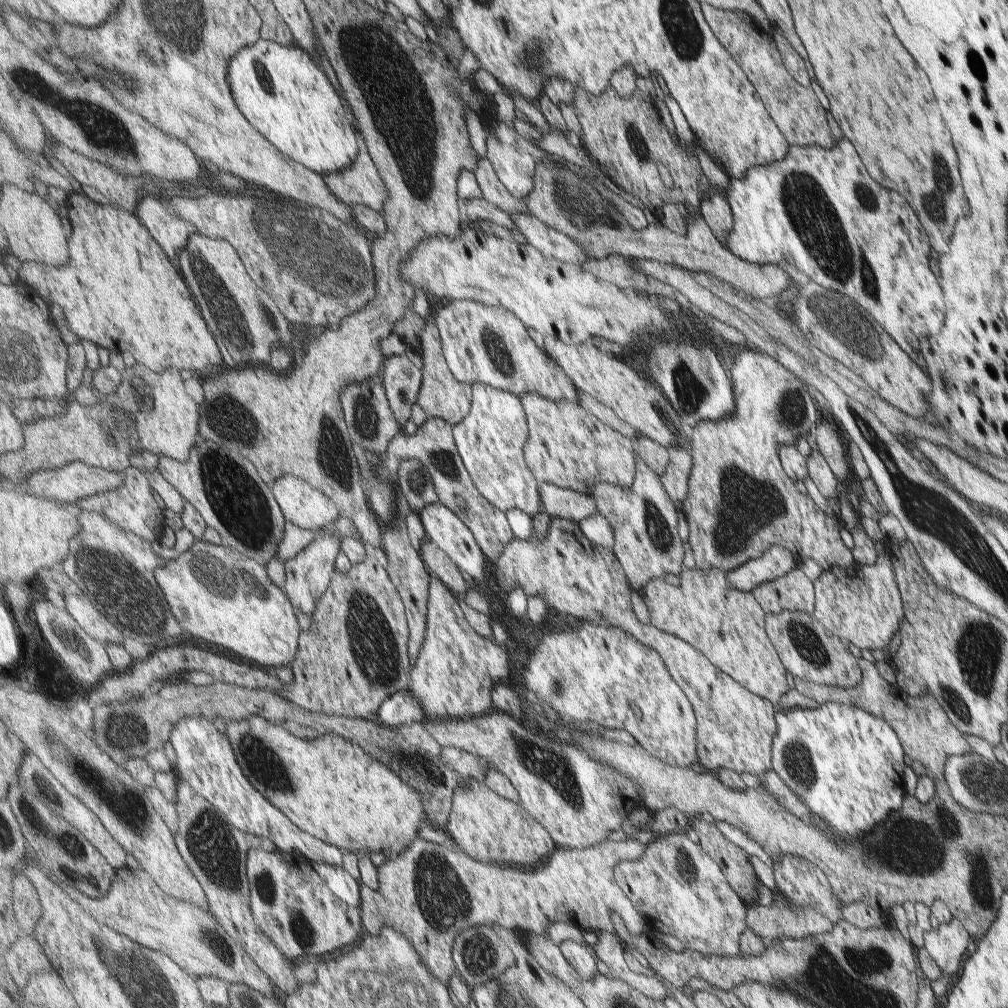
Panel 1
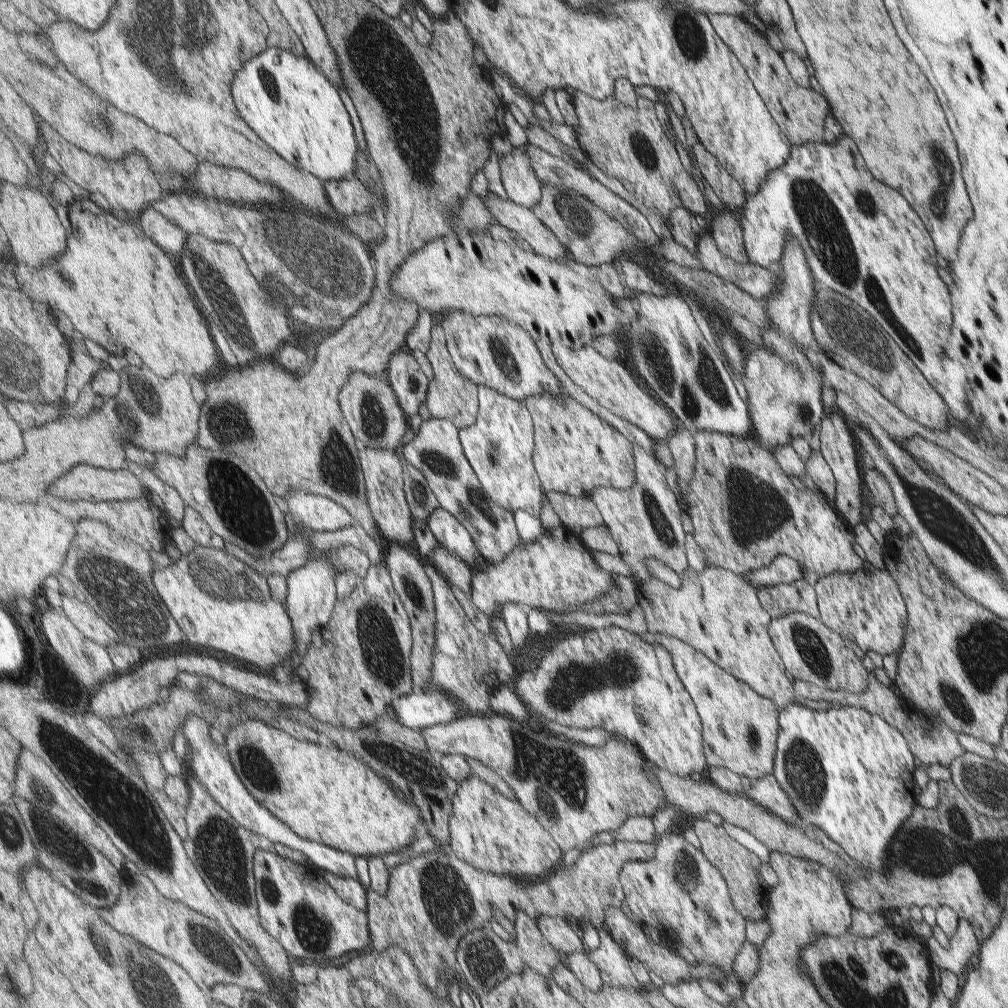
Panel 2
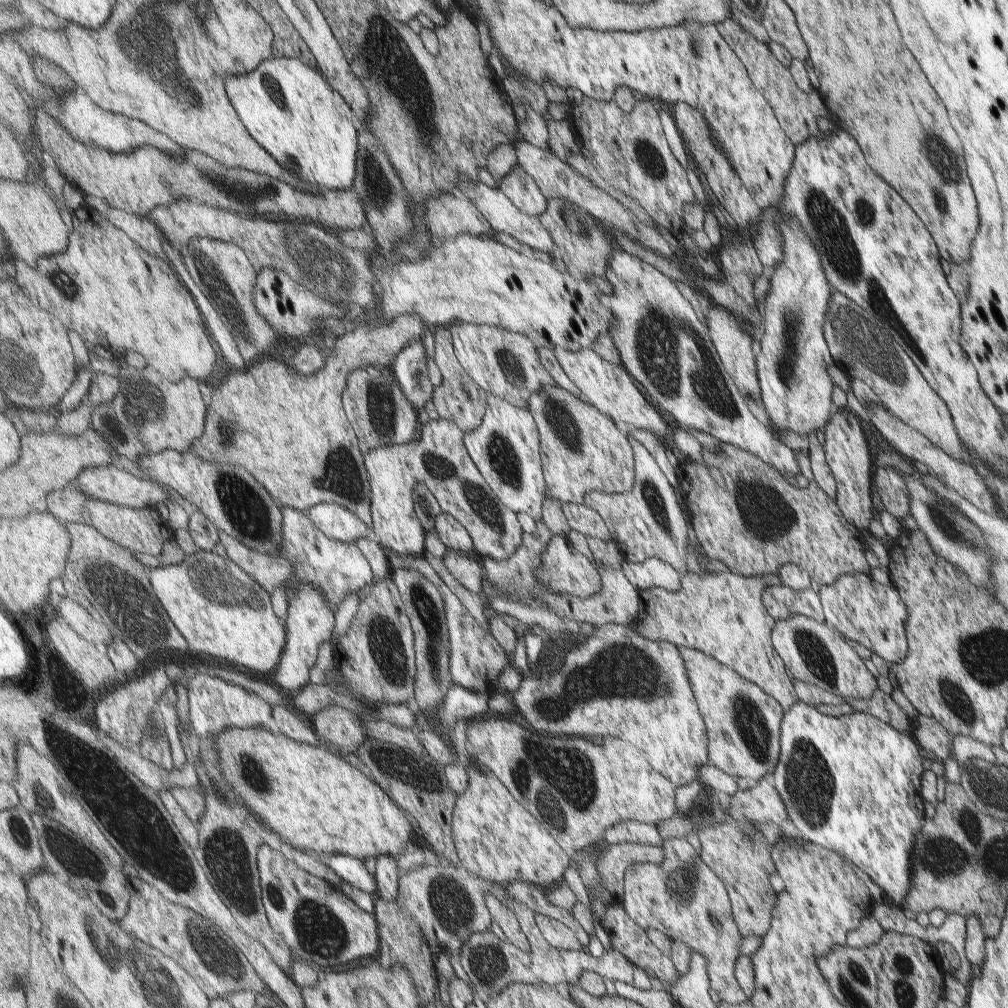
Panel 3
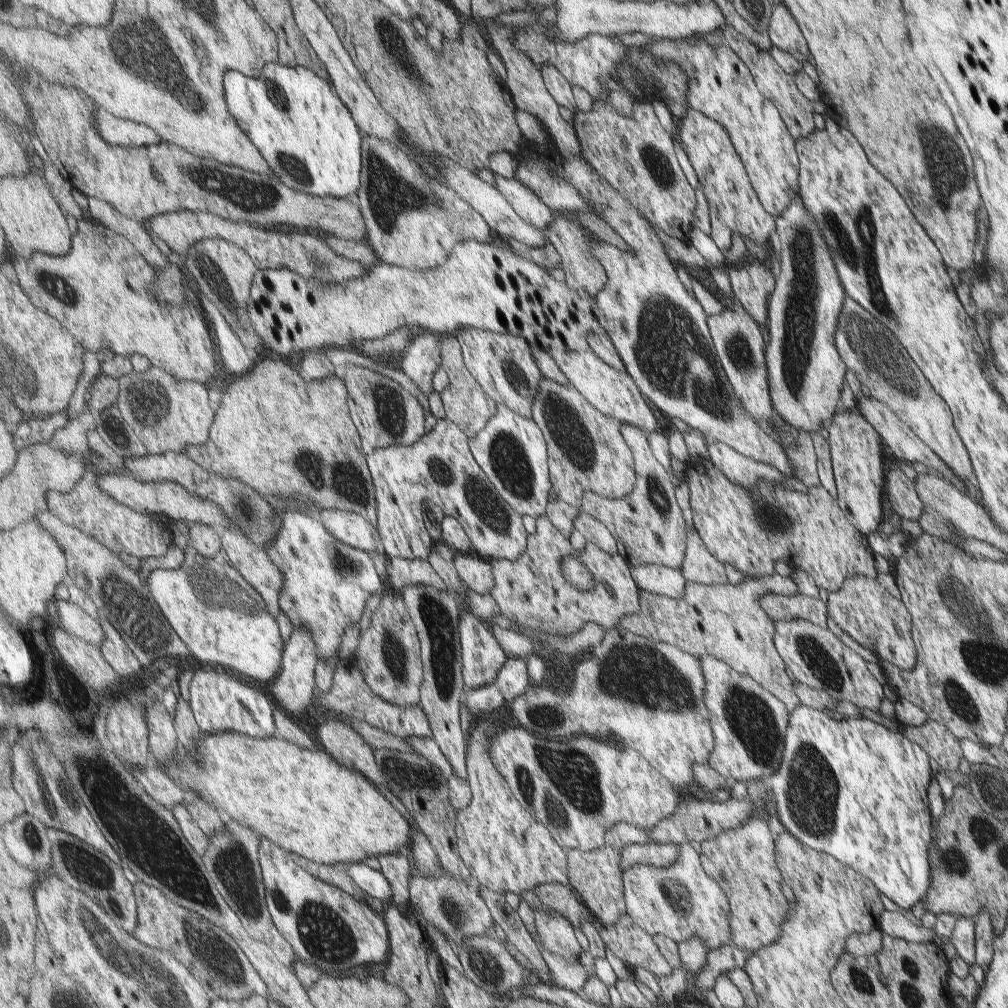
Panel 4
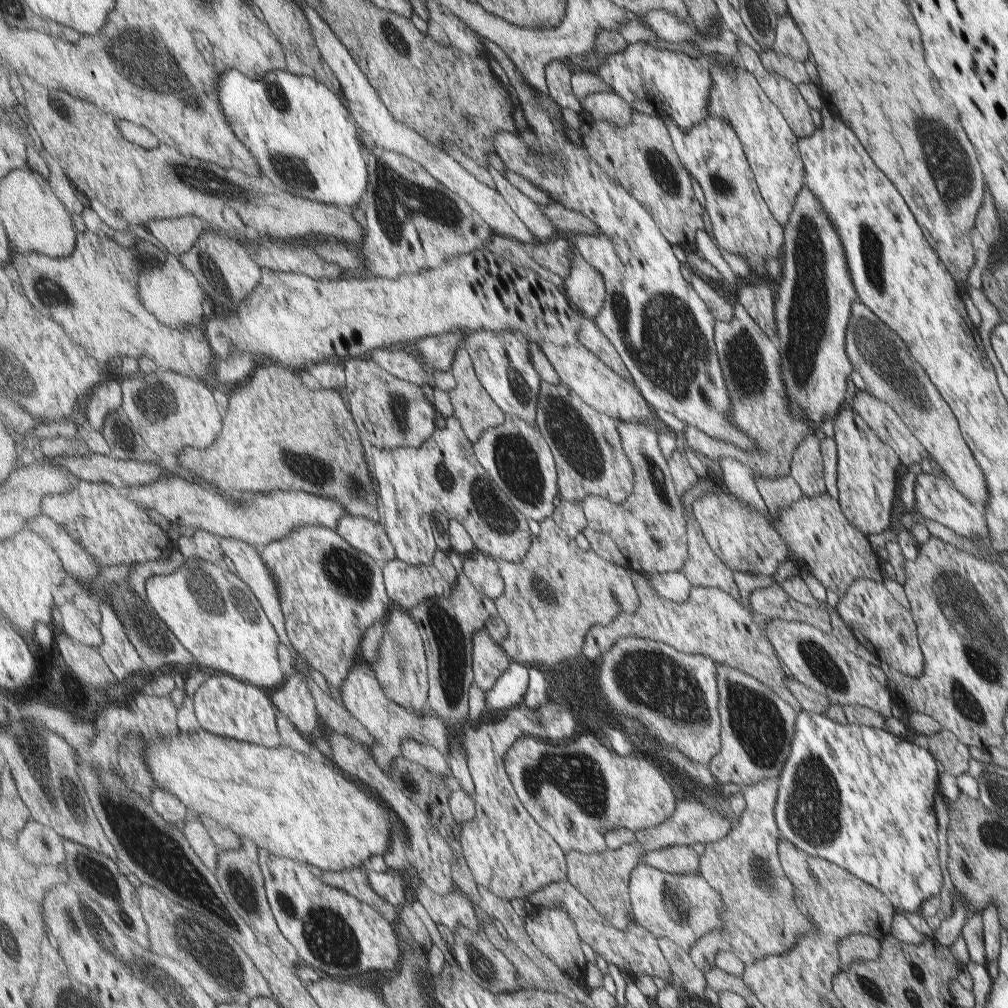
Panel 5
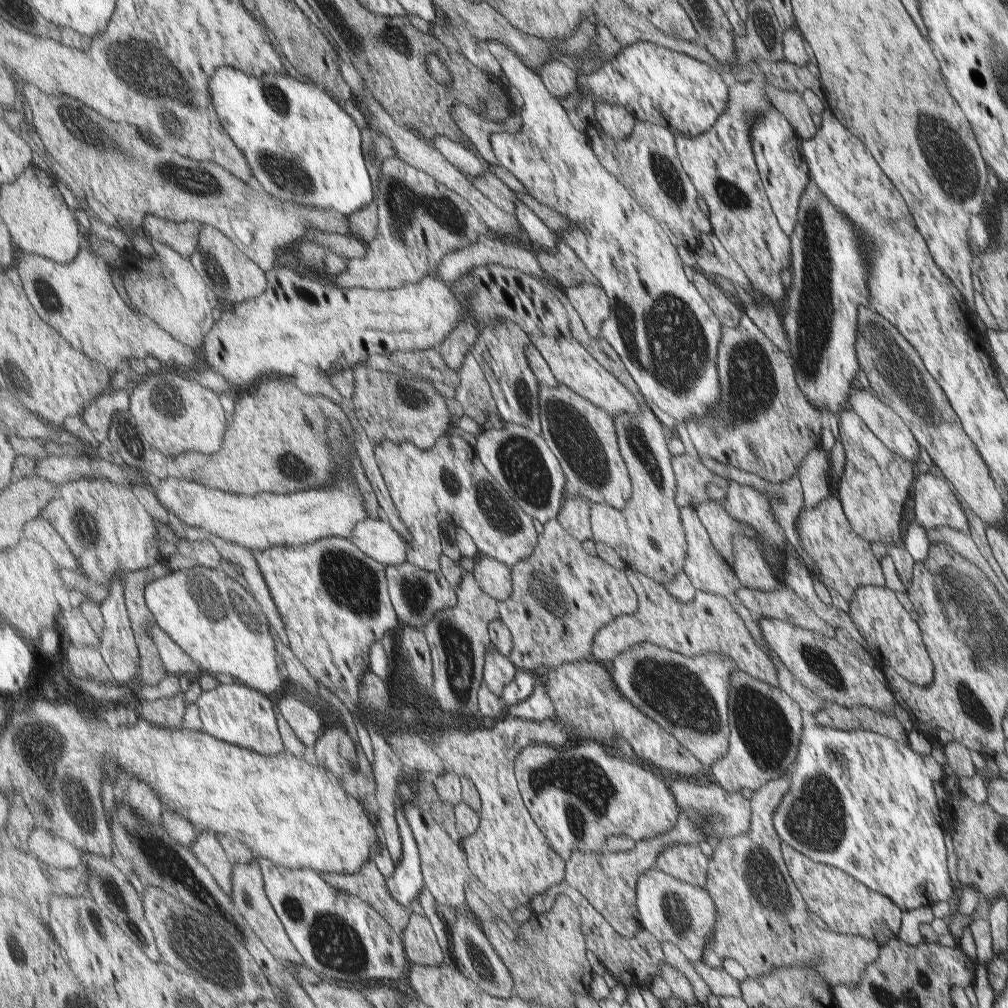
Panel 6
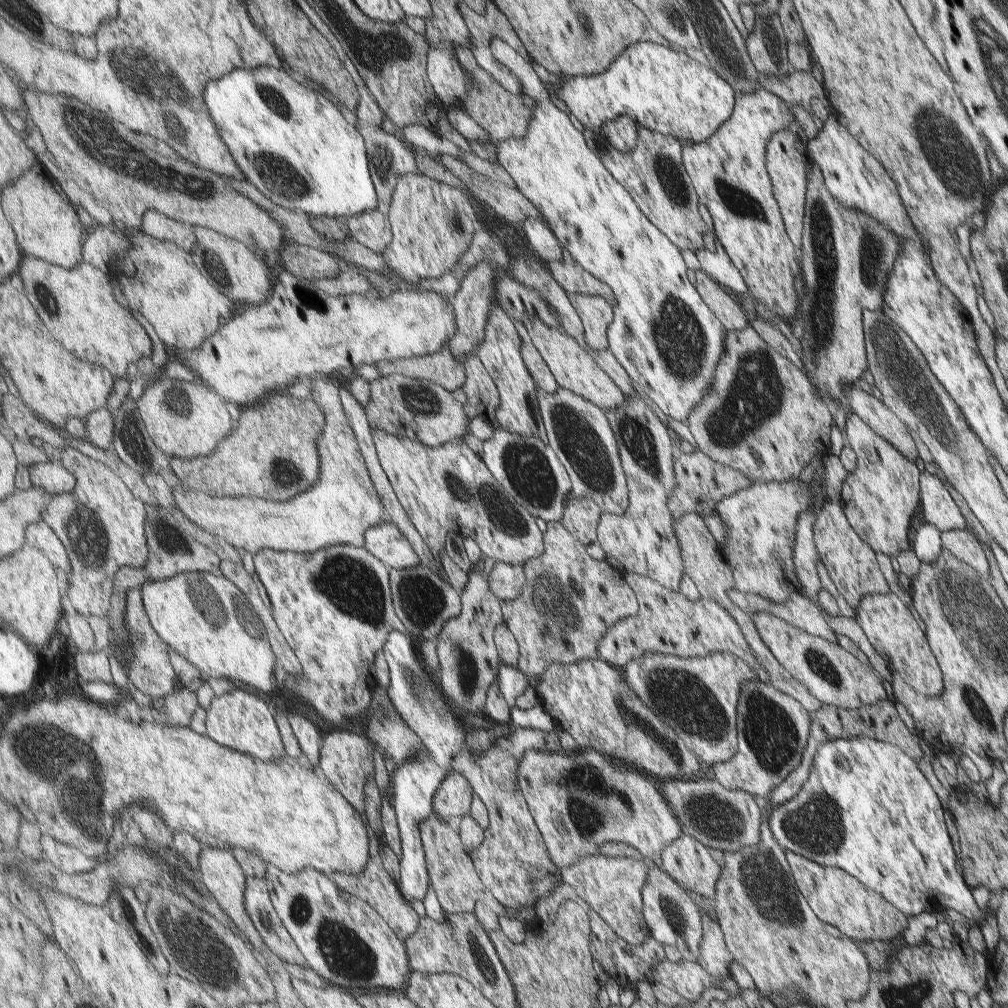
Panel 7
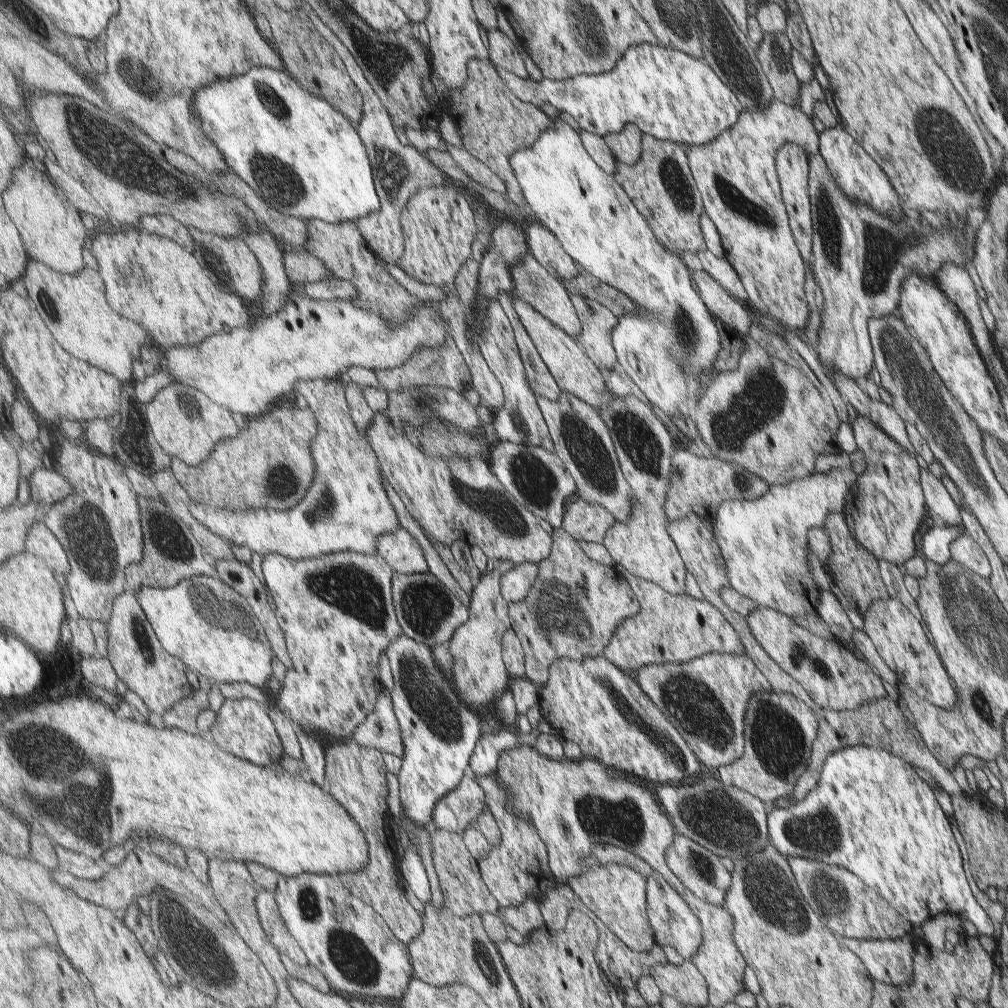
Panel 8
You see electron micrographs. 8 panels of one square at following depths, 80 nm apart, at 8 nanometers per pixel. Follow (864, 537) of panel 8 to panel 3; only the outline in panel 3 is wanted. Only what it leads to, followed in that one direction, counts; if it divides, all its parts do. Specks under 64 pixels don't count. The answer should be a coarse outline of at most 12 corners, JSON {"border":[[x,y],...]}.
{"border":[[839,408],[824,426],[837,506],[871,522],[873,463],[860,420]]}

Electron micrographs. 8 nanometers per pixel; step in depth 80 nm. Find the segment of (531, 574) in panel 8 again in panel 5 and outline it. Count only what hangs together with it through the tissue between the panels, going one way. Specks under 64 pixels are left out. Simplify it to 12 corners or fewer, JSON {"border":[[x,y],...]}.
{"border":[[478,551],[463,556],[462,570],[493,600],[505,593],[495,558]]}

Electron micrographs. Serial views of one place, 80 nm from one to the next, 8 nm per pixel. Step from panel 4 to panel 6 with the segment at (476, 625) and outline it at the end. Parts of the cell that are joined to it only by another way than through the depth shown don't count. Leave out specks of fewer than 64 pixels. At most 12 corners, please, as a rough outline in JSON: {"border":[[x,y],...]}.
{"border":[[494,646],[485,656],[483,682],[503,696],[517,666]]}

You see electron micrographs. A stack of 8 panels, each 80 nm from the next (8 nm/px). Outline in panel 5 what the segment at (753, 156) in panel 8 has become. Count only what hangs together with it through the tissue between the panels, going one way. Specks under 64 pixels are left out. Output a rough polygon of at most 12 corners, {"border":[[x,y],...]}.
{"border":[[729,122],[681,131],[673,149],[705,197],[714,242],[772,282],[784,230]]}

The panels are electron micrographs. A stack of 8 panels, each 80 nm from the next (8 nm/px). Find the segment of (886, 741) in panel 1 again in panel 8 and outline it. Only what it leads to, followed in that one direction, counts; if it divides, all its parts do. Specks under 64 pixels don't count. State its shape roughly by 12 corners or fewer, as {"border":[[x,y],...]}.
{"border":[[865,745],[766,807],[785,857],[846,868],[913,927],[973,898],[909,762]]}

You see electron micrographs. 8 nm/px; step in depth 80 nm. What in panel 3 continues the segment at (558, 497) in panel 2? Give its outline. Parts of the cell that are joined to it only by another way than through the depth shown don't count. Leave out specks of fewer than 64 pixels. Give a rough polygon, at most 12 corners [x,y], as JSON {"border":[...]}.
{"border":[[563,503],[571,528],[613,540],[605,519],[583,504]]}

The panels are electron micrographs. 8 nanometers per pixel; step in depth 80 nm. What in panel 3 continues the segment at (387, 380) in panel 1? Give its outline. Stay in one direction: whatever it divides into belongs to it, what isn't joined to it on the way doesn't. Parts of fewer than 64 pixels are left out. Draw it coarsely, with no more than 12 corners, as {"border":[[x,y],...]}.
{"border":[[419,339],[390,369],[416,410],[433,400],[427,348]]}

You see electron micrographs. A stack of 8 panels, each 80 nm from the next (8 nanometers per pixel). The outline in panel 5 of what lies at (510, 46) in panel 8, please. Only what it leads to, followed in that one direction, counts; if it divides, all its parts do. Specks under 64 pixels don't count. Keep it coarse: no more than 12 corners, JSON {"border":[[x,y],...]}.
{"border":[[483,45],[525,109],[496,153],[601,234],[596,325],[646,402],[731,426],[715,319],[651,216],[571,142],[559,104]]}

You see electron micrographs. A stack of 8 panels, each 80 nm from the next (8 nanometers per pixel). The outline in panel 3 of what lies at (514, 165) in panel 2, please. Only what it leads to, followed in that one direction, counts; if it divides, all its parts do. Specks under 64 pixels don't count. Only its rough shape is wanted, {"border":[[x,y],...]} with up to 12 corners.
{"border":[[520,164],[498,186],[521,212],[539,218],[546,196]]}

